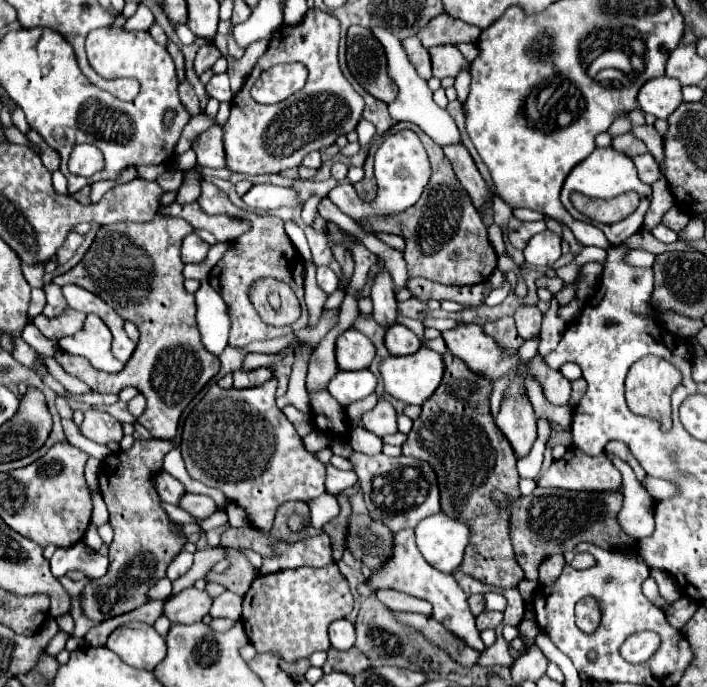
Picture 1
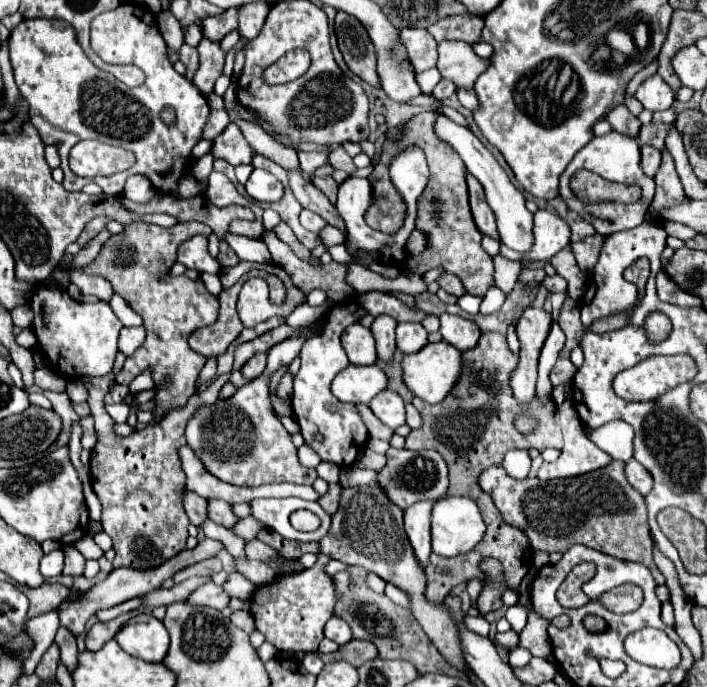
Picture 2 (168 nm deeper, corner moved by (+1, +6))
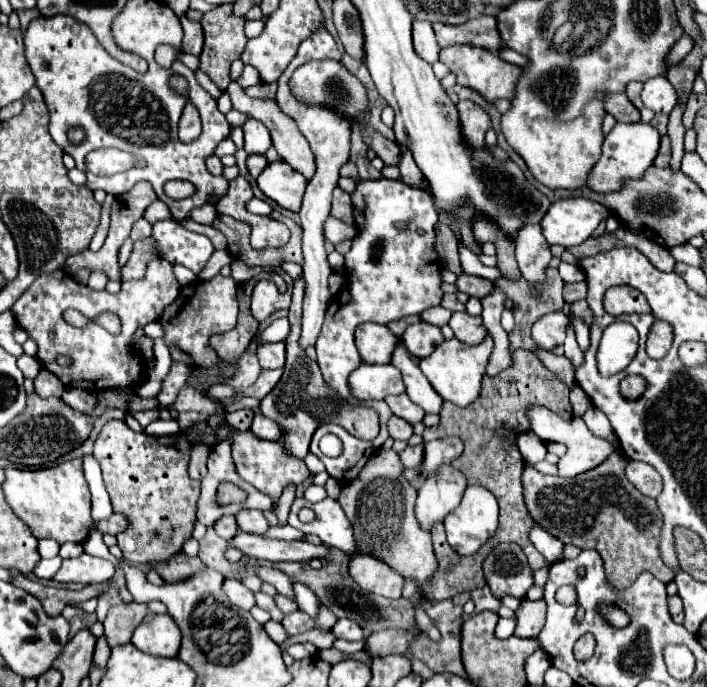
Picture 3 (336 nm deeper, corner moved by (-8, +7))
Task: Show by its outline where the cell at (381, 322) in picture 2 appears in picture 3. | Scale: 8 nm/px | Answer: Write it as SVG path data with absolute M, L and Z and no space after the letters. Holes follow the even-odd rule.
M399 343L399 347L393 353L393 361L391 361L397 369L401 369L405 385L407 385L407 395L419 405L423 407L427 413L439 413L443 399L435 393L435 389L429 385L429 381L425 379L425 375L421 373L419 365L413 365L407 349L403 343Z

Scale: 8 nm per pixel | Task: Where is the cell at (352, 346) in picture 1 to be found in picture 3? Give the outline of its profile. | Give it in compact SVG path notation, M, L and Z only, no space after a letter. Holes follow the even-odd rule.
M363 323L355 331L357 349L366 364L389 364L397 341L397 335L393 335L385 325L377 323Z

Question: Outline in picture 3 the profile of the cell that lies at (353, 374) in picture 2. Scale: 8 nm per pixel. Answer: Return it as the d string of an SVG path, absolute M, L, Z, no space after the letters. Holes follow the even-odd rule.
M361 365L349 377L351 393L357 399L383 399L387 395L401 395L405 383L395 365Z

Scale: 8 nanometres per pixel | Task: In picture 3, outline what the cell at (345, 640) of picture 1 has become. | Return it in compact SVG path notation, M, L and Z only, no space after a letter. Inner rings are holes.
M339 619L333 625L333 633L335 633L337 639L347 639L347 641L359 641L359 639L363 639L361 627L355 621L349 621L349 619Z

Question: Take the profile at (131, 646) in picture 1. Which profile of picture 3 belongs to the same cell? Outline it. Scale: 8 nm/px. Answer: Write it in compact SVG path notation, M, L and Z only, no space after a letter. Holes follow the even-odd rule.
M149 615L135 629L131 643L149 655L177 657L181 645L181 631L169 615Z

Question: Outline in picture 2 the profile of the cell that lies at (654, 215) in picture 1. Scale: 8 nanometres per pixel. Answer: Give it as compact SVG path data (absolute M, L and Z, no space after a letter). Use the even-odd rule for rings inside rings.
M650 122L650 124L642 126L642 130L638 134L638 140L642 144L648 144L648 146L664 152L664 148L666 148L664 146L664 138L666 138L668 128L670 128L670 124L654 124L654 122Z

